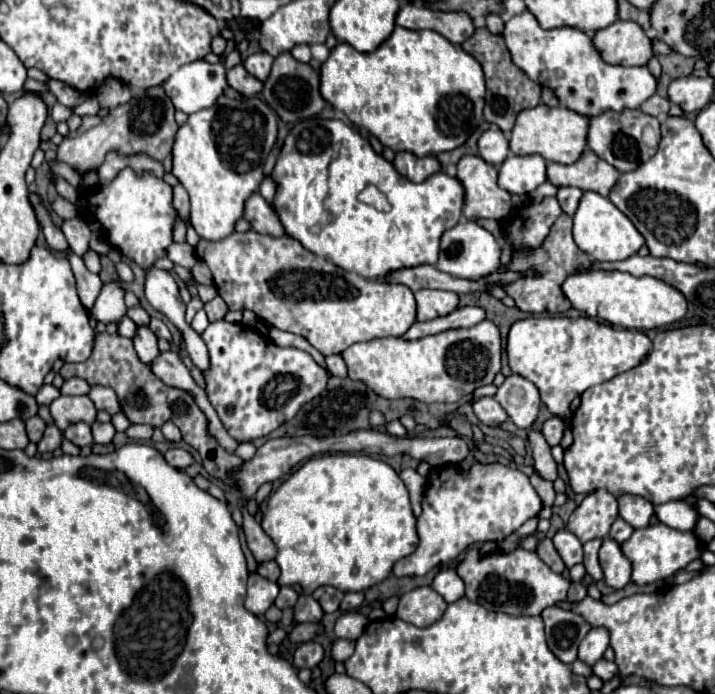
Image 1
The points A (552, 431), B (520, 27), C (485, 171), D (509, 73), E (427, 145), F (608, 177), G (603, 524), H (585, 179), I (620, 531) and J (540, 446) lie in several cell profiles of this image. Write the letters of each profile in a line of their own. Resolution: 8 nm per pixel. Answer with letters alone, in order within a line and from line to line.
A
B
C
D
E
F H
G
I
J

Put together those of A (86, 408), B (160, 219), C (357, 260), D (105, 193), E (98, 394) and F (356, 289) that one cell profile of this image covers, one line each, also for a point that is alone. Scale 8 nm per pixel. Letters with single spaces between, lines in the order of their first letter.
A
B D
C
E
F

